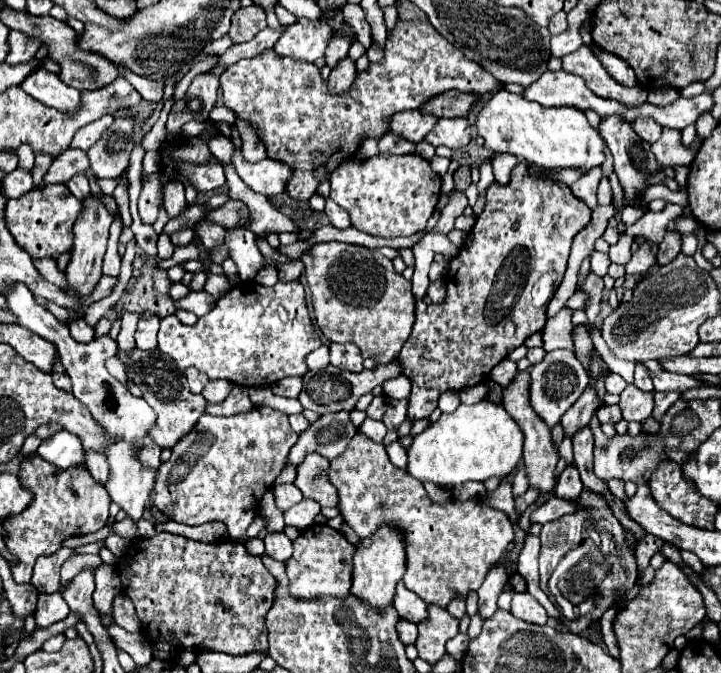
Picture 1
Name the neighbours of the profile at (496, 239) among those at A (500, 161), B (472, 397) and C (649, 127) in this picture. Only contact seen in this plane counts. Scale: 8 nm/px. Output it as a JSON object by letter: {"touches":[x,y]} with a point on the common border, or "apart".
{"A":{"touches":[509,177]},"B":{"touches":[471,386]},"C":"apart"}

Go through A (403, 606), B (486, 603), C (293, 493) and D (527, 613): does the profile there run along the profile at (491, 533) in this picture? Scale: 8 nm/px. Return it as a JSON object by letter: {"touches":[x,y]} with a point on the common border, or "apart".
{"A":{"touches":[414,592]},"B":{"touches":[486,576]},"C":"apart","D":"apart"}

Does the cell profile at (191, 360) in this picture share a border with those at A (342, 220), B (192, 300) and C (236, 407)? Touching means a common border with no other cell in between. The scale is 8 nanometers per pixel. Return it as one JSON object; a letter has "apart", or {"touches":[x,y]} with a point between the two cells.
{"A":"apart","B":{"touches":[210,310]},"C":{"touches":[242,386]}}

